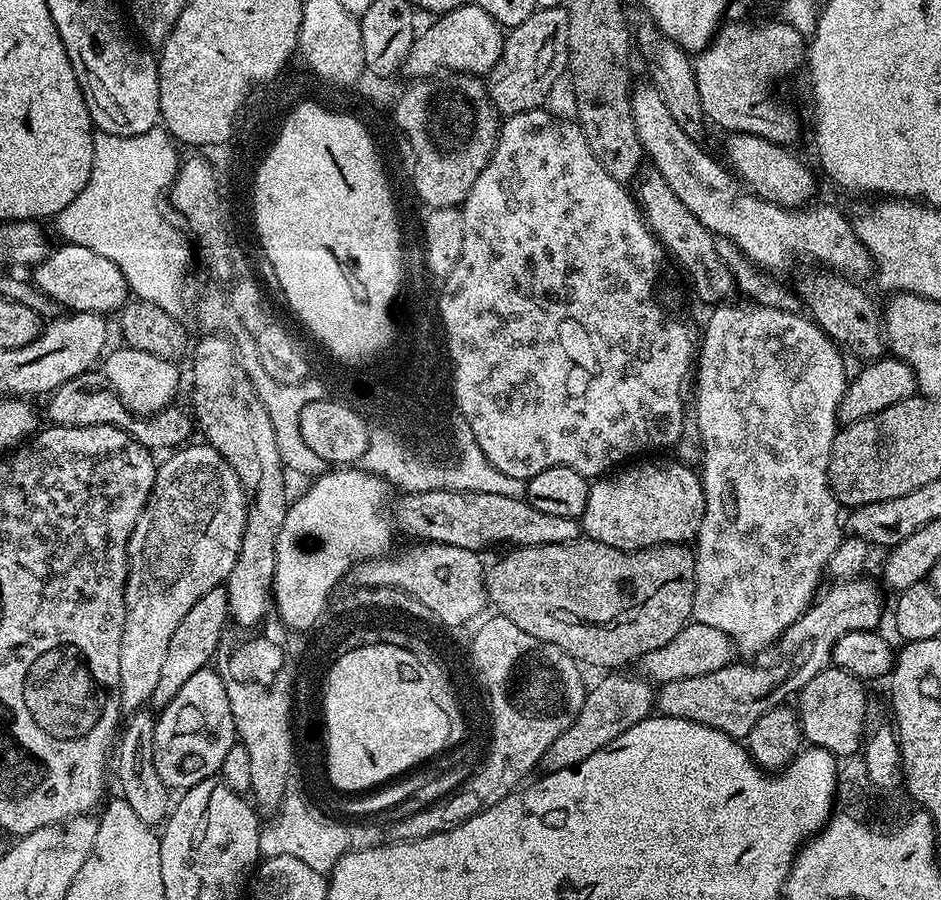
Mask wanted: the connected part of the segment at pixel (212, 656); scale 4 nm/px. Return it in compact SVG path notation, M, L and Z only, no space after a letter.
M221 586L202 594L186 618L178 622L174 635L170 637L170 647L166 650L166 658L162 662L162 671L158 678L158 686L154 686L154 694L150 701L151 707L156 710L163 710L168 703L182 690L182 686L198 670L209 667L216 659L218 642L222 638L222 630L228 621L228 589Z

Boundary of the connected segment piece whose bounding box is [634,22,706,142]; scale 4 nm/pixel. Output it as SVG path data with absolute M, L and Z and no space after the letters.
M651 22L635 25L634 48L640 51L644 64L648 67L648 76L652 79L655 95L666 102L666 110L674 117L674 122L680 124L680 128L687 136L697 142L703 141L704 124L706 117L702 110L702 98L698 98L698 82L696 81L696 69L694 60L673 42L666 34L662 34L659 28Z

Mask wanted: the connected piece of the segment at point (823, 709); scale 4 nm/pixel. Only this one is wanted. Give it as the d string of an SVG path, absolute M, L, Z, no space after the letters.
M835 666L823 668L798 693L798 719L804 739L813 748L824 748L837 758L861 751L868 720L868 696L857 676Z

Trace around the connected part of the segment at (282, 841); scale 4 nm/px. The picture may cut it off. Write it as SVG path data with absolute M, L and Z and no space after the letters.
M292 790L288 795L286 811L282 813L278 809L269 820L272 821L269 824L267 821L260 830L260 854L264 858L286 854L290 858L298 858L302 862L306 862L306 866L310 866L310 870L318 870L328 874L331 873L332 867L353 847L352 836L348 833L347 826L343 824L343 819L329 814L324 808L302 798L295 790Z

